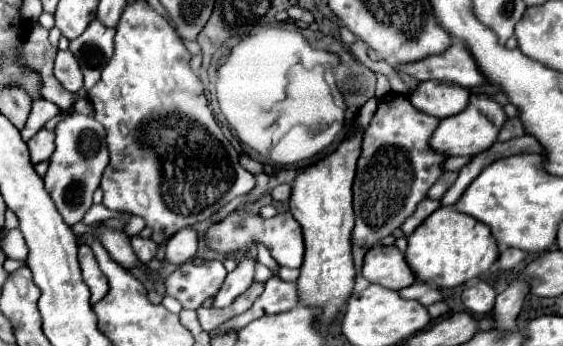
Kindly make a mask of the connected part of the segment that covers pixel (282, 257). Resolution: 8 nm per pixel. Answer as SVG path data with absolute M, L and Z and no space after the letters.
M243 209L231 211L223 221L211 225L205 231L205 243L211 251L217 253L235 253L235 251L249 251L251 245L265 245L271 253L271 257L281 267L301 267L303 263L303 233L301 225L293 219L291 213L279 213L271 219L263 219L261 215L251 215Z

